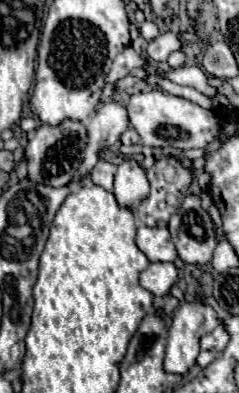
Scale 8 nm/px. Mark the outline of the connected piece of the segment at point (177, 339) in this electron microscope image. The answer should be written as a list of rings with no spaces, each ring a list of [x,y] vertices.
[[[185,302],[173,316],[167,336],[163,370],[171,374],[185,374],[195,364],[199,354],[199,340],[219,324],[215,310],[205,302]]]

